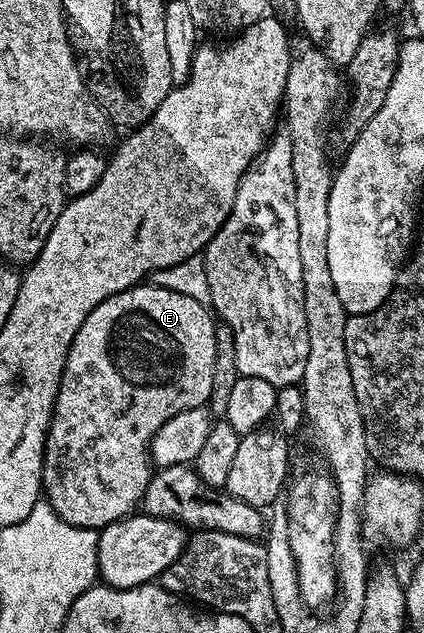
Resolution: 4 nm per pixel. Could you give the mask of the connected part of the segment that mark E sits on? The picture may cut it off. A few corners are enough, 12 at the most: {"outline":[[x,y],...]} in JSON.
{"outline":[[148,282],[71,342],[41,467],[71,526],[134,515],[209,403],[217,324]]}

